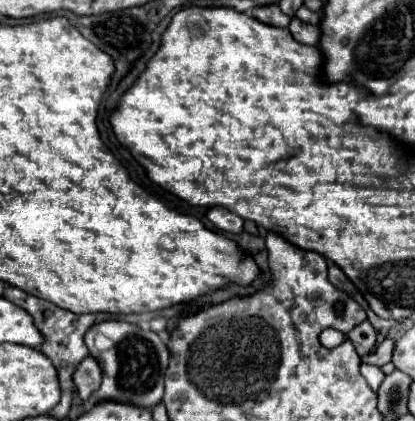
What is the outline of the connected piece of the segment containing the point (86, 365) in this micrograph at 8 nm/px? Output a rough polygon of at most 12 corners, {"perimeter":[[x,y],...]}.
{"perimeter":[[88,355],[72,375],[86,403],[100,387],[100,365]]}

